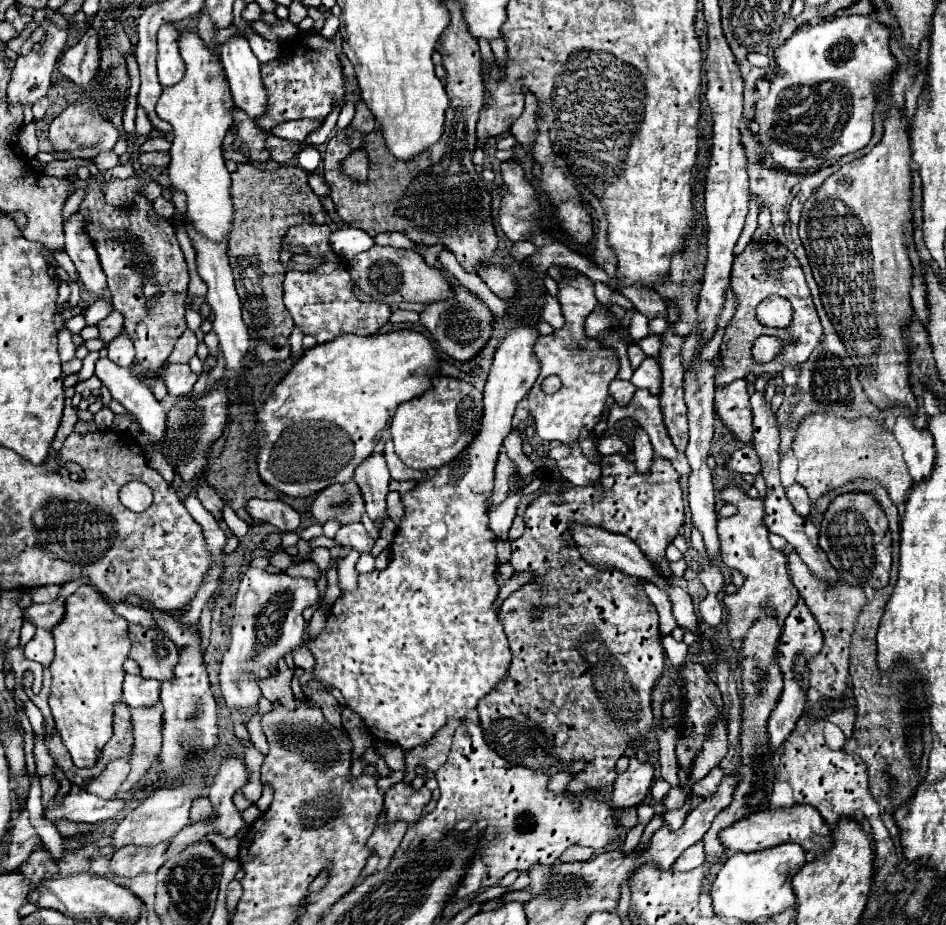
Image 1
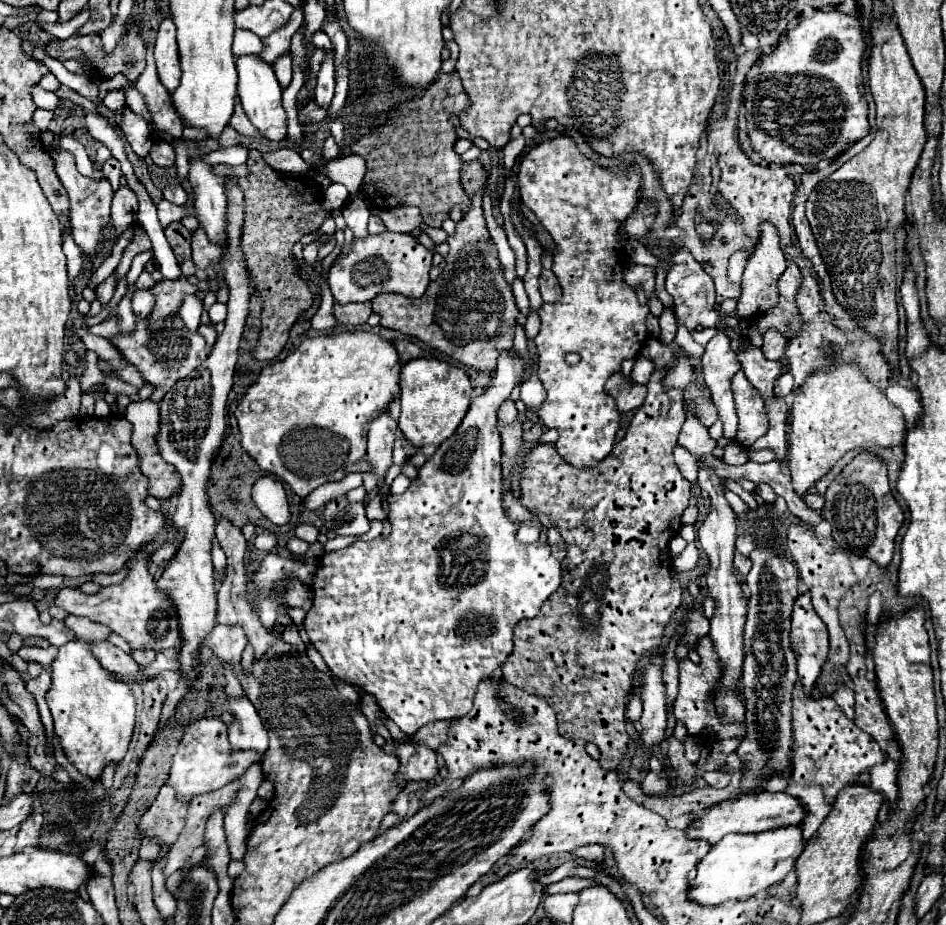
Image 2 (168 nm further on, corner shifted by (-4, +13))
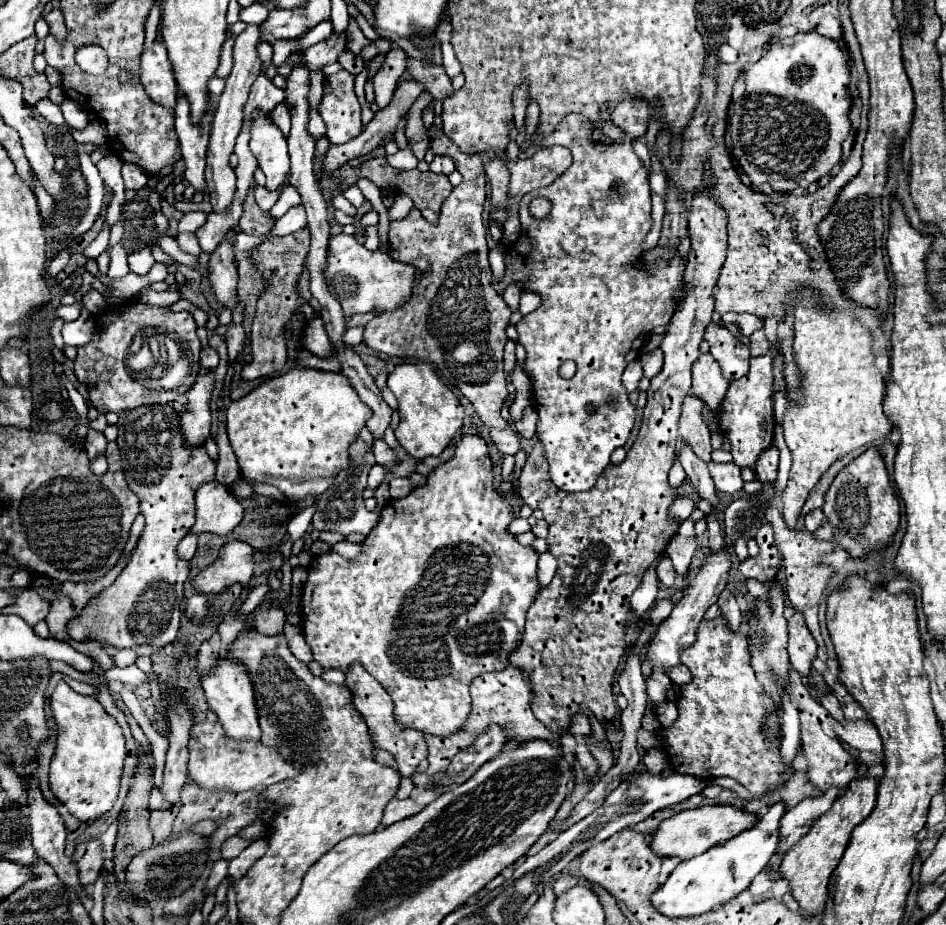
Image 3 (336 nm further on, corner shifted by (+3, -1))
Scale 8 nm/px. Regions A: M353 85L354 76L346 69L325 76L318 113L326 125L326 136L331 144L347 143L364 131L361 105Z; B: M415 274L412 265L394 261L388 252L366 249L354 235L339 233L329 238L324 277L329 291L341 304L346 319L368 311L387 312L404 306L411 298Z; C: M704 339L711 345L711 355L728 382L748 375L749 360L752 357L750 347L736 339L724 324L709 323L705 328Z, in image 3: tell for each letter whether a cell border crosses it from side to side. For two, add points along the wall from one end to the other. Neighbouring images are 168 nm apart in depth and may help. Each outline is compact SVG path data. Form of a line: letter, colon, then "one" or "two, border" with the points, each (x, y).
A: one
B: one
C: one

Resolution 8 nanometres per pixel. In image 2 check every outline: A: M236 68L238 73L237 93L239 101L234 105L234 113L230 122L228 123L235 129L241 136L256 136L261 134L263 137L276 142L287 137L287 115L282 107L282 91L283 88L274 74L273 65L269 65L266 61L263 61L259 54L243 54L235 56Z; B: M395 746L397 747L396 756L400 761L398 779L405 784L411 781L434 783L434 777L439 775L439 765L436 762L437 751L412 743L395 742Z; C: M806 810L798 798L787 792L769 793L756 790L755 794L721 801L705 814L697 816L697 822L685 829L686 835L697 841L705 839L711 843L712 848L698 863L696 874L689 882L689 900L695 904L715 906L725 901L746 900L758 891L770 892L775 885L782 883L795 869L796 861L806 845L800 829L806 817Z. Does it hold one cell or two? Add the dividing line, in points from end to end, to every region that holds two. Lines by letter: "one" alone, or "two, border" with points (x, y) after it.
A: two, border (239, 100), (247, 118), (259, 133)
B: one
C: two, border (799, 827), (792, 824), (761, 832), (730, 832), (712, 845)

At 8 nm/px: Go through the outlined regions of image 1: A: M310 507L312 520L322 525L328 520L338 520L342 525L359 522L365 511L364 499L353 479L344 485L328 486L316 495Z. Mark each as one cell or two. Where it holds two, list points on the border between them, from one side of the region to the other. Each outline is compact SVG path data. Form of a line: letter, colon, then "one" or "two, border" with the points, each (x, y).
A: one

